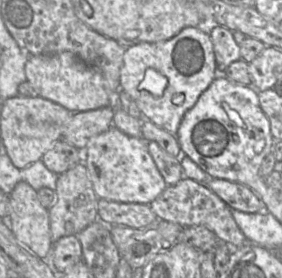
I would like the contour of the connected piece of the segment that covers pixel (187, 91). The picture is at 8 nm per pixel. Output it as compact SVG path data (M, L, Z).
M185 27L166 41L141 42L125 48L121 89L132 97L145 119L176 135L185 113L219 74L208 30Z

